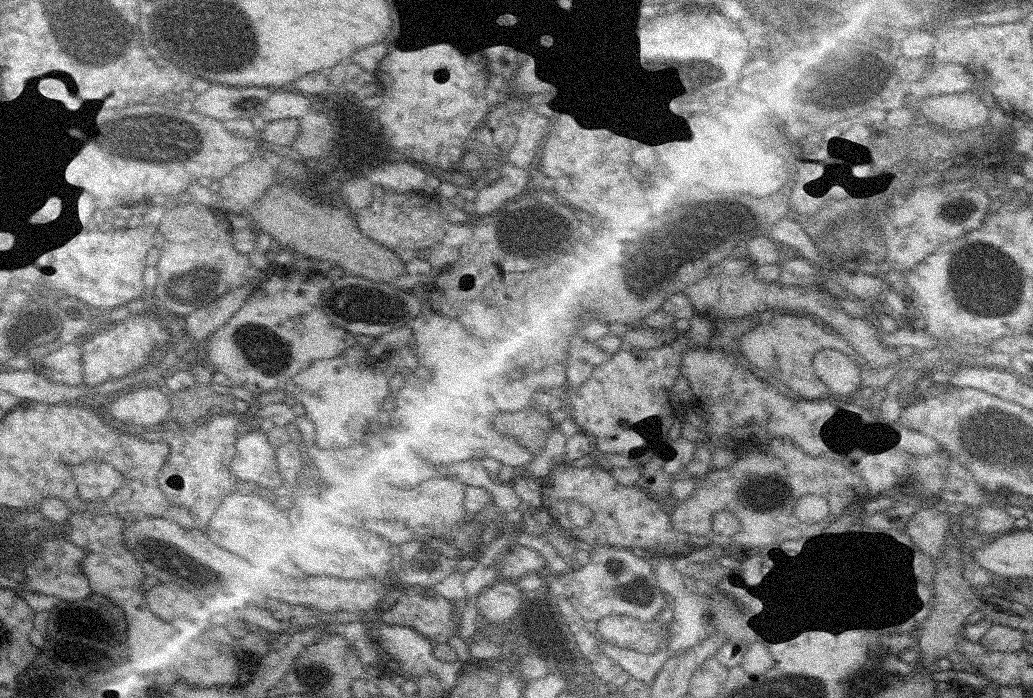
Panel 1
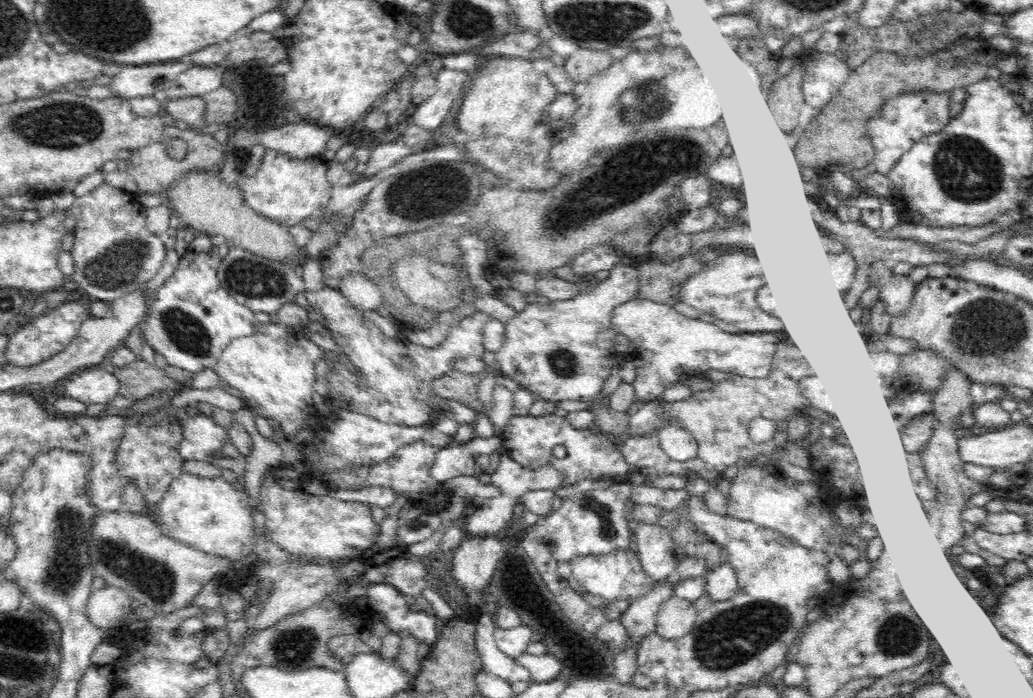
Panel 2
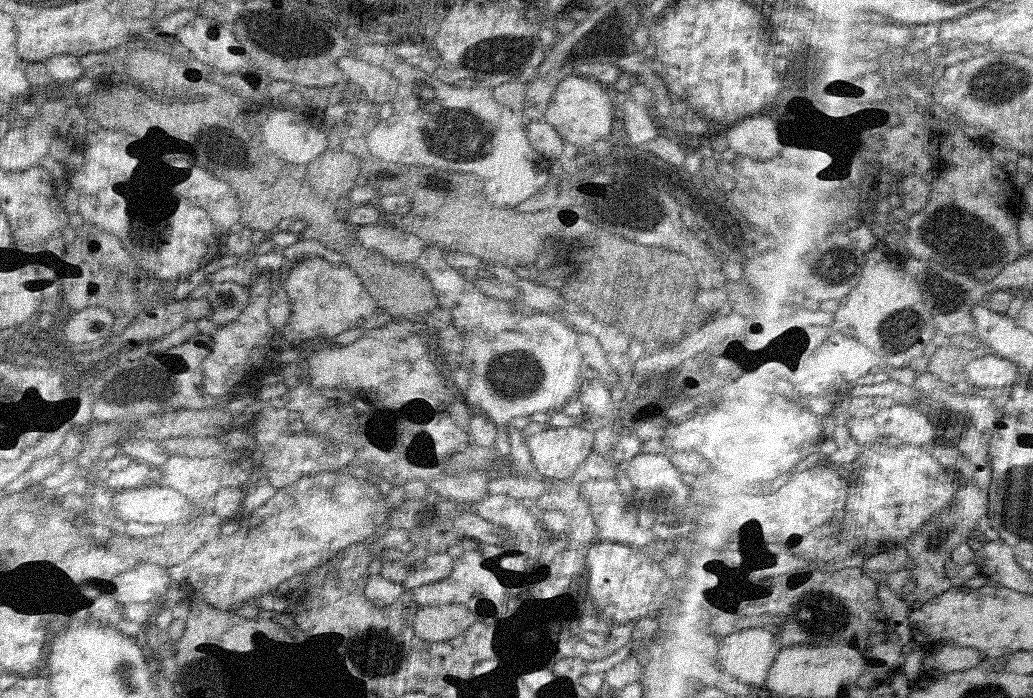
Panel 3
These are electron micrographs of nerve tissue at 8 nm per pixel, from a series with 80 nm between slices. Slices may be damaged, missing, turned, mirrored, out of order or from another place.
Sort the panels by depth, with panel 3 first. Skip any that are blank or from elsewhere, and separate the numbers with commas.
3, 2, 1

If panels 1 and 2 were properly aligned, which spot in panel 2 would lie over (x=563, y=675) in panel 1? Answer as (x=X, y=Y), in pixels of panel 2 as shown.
(x=536, y=623)

